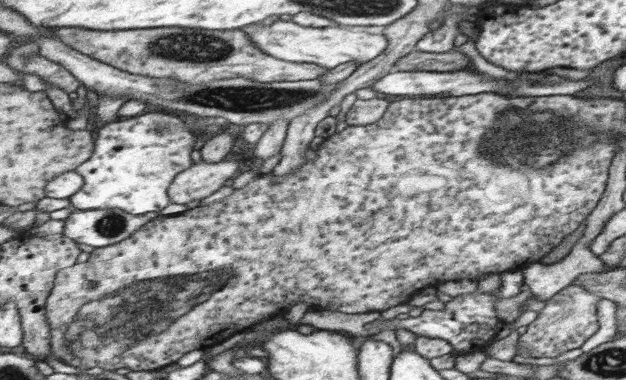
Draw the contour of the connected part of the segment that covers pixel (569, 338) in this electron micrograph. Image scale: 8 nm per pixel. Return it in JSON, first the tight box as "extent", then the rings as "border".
{"extent":[519,284,602,357],"border":[[[571,284],[565,287],[562,291],[546,300],[545,306],[538,311],[536,320],[526,326],[526,332],[523,335],[519,335],[519,345],[525,347],[525,349],[529,349],[531,357],[556,357],[565,351],[570,351],[570,349],[578,349],[599,328],[596,305],[600,298],[602,297],[598,294],[586,291],[583,285]]]}

